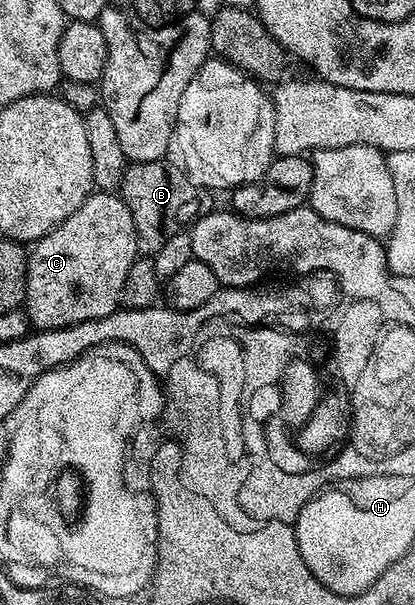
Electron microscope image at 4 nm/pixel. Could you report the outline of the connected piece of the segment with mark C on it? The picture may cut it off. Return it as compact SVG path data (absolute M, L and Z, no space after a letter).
M95 191L60 226L56 226L47 236L33 241L29 249L26 272L26 298L24 311L35 329L52 331L57 328L71 328L73 324L83 324L89 320L99 320L119 311L124 290L124 278L132 270L140 253L136 242L136 226L132 214L114 192Z

